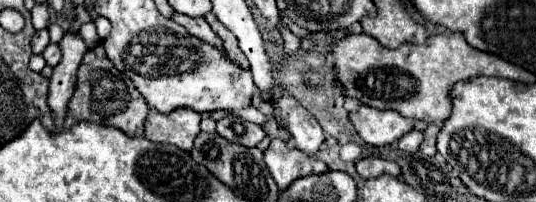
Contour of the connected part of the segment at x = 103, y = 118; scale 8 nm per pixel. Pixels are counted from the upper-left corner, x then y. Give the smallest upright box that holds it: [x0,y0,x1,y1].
[65,44,151,136]

